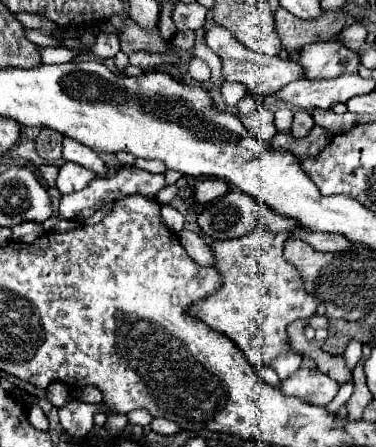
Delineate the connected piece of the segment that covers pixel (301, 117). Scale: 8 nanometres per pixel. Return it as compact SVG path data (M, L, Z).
M297 110L293 116L293 126L291 126L291 136L293 138L305 138L313 128L313 118L307 110Z

